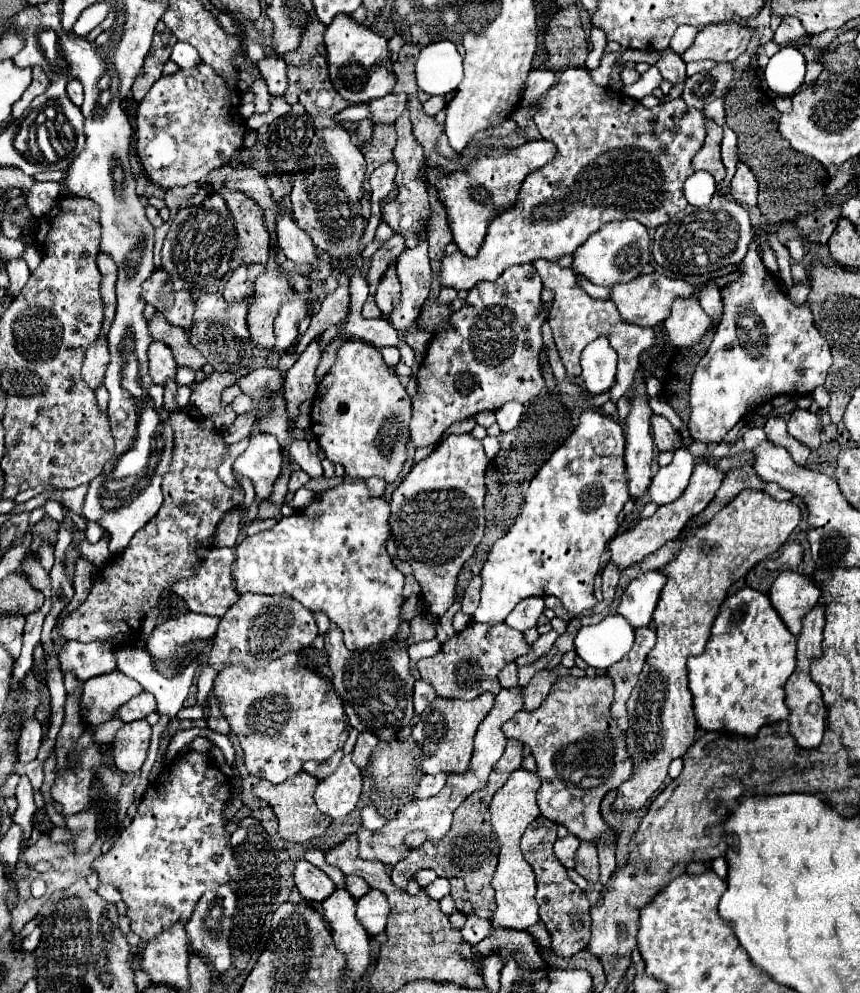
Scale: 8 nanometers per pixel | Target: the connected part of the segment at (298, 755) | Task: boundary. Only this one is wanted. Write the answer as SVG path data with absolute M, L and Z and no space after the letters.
M297 654L277 658L263 670L225 666L217 674L213 690L241 742L249 774L273 784L295 776L307 760L327 760L337 750L339 734L347 724L331 680L301 666Z

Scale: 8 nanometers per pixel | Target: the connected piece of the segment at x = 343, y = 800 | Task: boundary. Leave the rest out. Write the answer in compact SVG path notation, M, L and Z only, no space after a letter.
M351 754L343 756L335 774L331 774L319 782L319 786L315 790L317 808L331 818L347 816L359 802L361 784L363 784L361 780L363 780L361 772L353 764Z

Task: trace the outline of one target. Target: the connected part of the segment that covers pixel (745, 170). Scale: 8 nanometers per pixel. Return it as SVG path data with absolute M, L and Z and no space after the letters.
M739 162L737 172L731 180L731 196L735 202L743 206L755 206L757 204L757 180L747 164Z

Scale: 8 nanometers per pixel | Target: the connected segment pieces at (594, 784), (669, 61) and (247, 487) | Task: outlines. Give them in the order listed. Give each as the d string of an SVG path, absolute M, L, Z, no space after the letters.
M609 676L599 678L557 678L543 704L533 712L517 712L505 726L505 738L519 740L531 748L535 762L539 764L541 788L537 792L537 804L541 814L553 822L567 826L569 834L597 842L601 878L605 884L615 870L615 840L601 840L599 836L609 830L599 814L599 804L609 790L617 790L633 770L633 764L625 752L625 732L617 730L609 714L613 702L613 680Z
M671 48L663 50L659 54L659 60L655 64L661 72L661 76L673 84L677 84L681 78L685 78L685 62L679 54L675 54Z
M235 472L235 478L237 478L237 482L241 484L241 488L243 488L243 492L245 492L243 505L246 507L244 511L247 511L249 504L251 504L251 502L253 502L253 498L255 498L255 490L253 490L253 486L251 486L249 478L243 478L243 474Z

